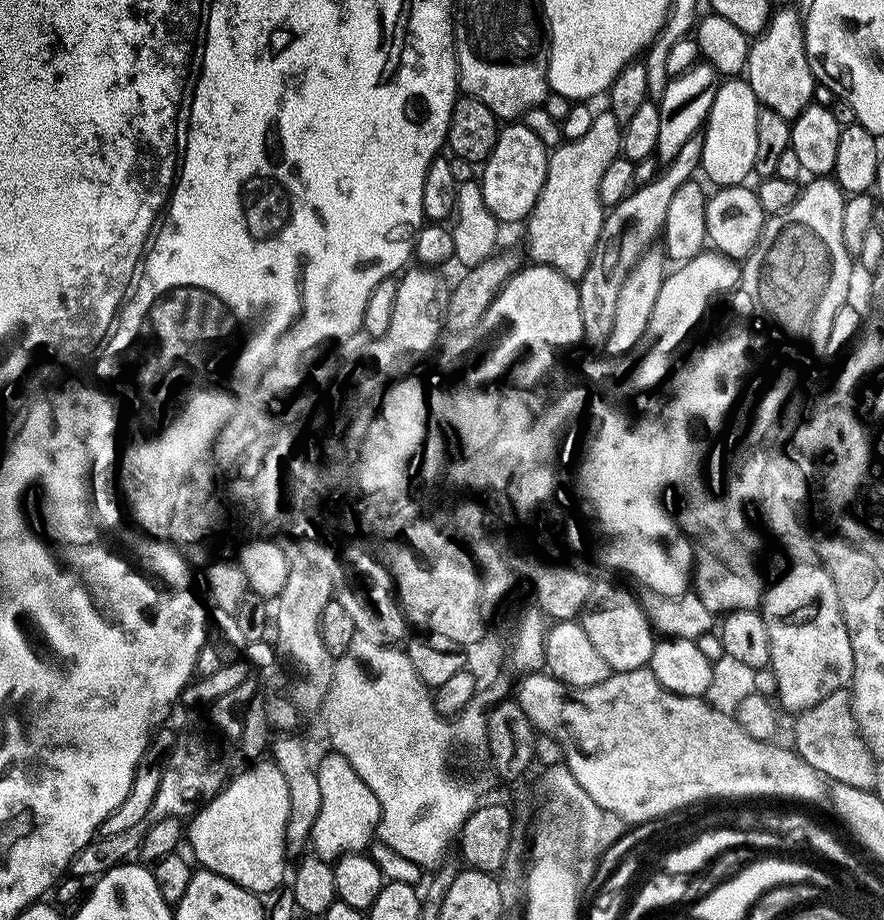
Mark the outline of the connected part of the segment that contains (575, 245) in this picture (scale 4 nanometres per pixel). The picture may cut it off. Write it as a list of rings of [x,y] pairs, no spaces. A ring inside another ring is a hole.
[[[604,110],[604,113],[602,113],[601,116],[598,117],[597,120],[594,121],[593,124],[590,125],[589,128],[585,130],[584,136],[578,137],[577,140],[572,140],[572,141],[571,140],[572,139],[569,139],[567,142],[561,144],[559,148],[555,149],[555,151],[553,151],[551,153],[551,155],[549,155],[549,158],[548,158],[548,175],[549,175],[549,177],[551,177],[551,179],[549,179],[548,184],[546,186],[542,186],[542,194],[538,198],[536,205],[534,206],[532,212],[528,215],[528,218],[526,221],[526,229],[528,228],[528,250],[526,249],[526,256],[527,256],[527,259],[529,261],[531,261],[531,263],[533,265],[539,266],[541,268],[553,268],[554,270],[558,270],[561,274],[563,274],[563,276],[568,277],[569,280],[571,280],[573,282],[578,282],[586,274],[586,270],[588,269],[588,267],[590,266],[590,262],[592,261],[592,255],[593,255],[593,253],[596,252],[595,241],[589,240],[589,242],[582,242],[582,234],[583,234],[583,232],[586,232],[589,230],[590,225],[592,225],[594,222],[594,219],[596,219],[596,218],[597,218],[597,220],[599,219],[600,213],[598,214],[598,210],[600,211],[602,205],[600,203],[600,193],[599,193],[599,191],[596,191],[596,190],[598,190],[600,188],[600,186],[602,184],[602,177],[603,177],[603,175],[606,174],[606,170],[607,170],[607,168],[609,168],[610,162],[614,162],[621,155],[621,152],[622,152],[622,125],[620,125],[620,123],[618,122],[618,118],[614,118],[614,114],[612,113],[612,111]],[[580,176],[592,176],[592,188],[596,189],[596,190],[592,190],[592,193],[590,193],[589,196],[584,196],[584,180]]]

